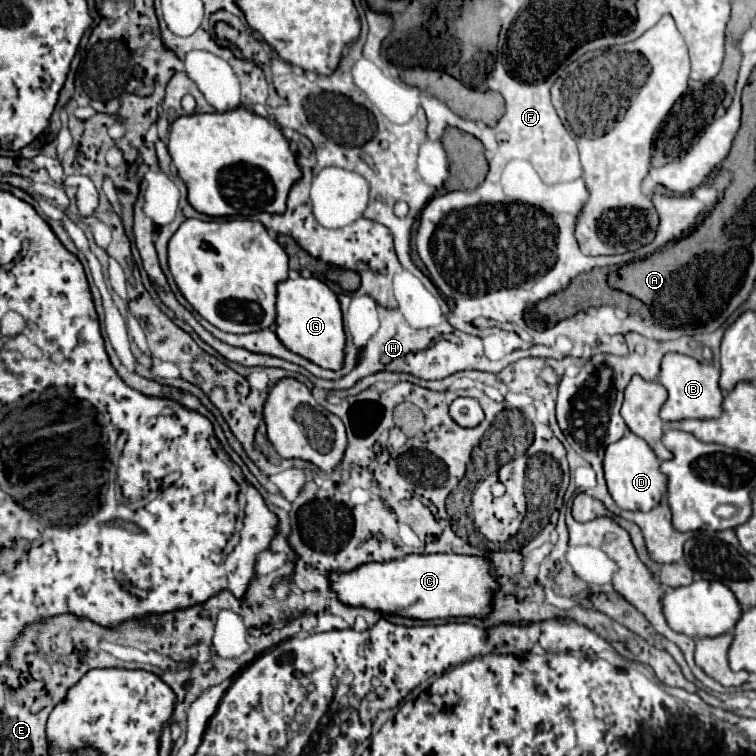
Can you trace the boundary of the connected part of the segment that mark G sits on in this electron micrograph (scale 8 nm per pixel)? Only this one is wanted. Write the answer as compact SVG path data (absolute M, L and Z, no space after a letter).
M287 278L277 286L277 330L279 340L321 368L337 370L345 360L345 332L335 292L317 278Z

